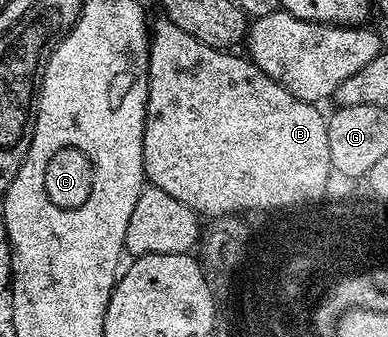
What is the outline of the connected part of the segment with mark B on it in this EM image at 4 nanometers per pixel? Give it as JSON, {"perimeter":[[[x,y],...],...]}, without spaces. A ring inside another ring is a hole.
{"perimeter":[[[167,19],[153,22],[150,30],[150,54],[148,55],[148,99],[146,100],[146,122],[144,123],[144,139],[142,140],[142,162],[146,172],[146,181],[153,188],[168,191],[172,199],[180,199],[189,209],[199,215],[238,215],[241,209],[275,209],[281,211],[295,207],[306,207],[311,203],[323,200],[326,188],[330,185],[332,170],[328,155],[328,127],[327,118],[317,104],[296,99],[296,95],[289,93],[280,83],[268,79],[264,71],[255,67],[253,61],[245,56],[237,57],[237,52],[223,51],[206,46],[200,40],[188,35]]]}

